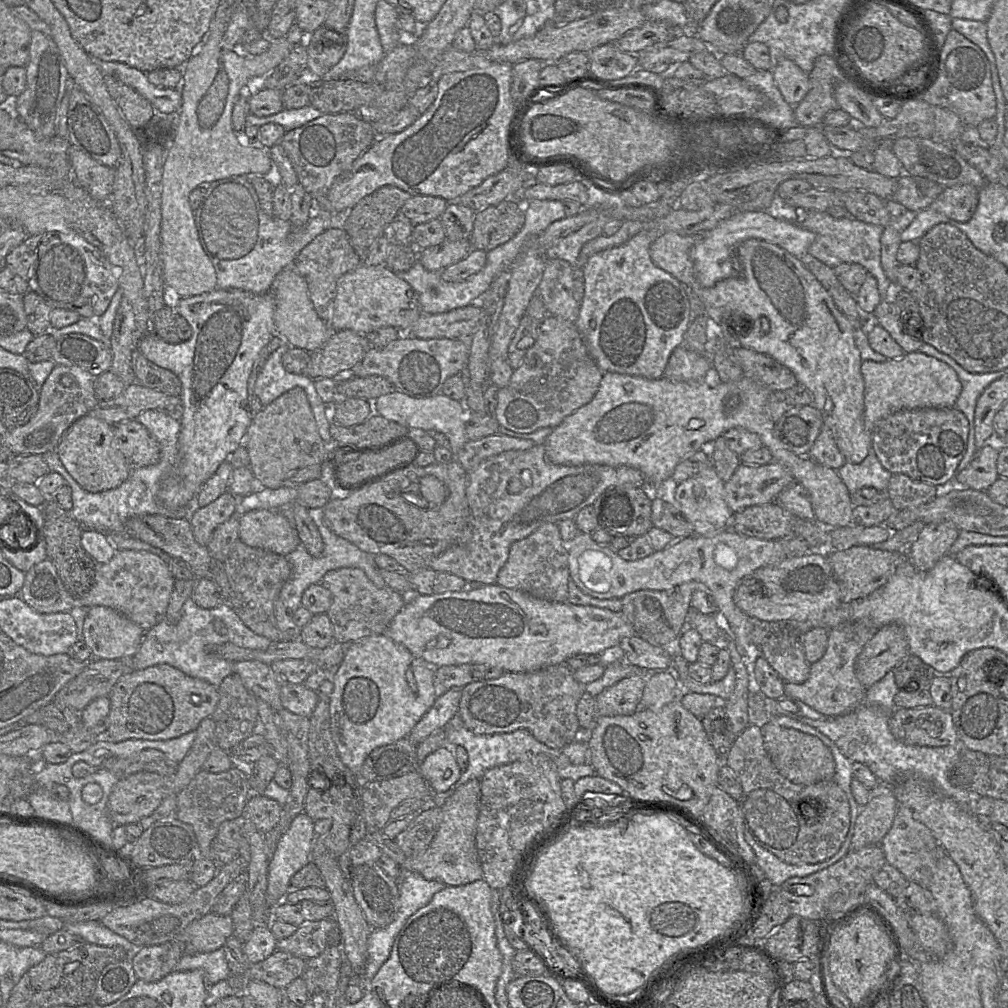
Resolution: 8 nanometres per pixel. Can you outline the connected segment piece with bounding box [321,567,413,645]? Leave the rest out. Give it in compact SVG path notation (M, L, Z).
M346 567L330 570L323 577L321 584L332 595L332 604L326 615L333 626L334 641L343 645L349 645L365 637L383 634L413 594L403 595L388 586L379 588L359 568Z

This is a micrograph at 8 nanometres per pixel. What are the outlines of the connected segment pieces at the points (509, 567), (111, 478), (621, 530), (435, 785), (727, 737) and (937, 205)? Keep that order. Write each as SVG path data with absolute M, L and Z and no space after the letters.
M546 523L510 546L508 559L498 573L496 584L548 601L568 602L569 579L567 544L561 539L557 524Z
M88 414L70 426L61 438L56 452L75 481L91 493L99 493L120 486L132 470L130 463L115 447L113 425Z
M646 487L608 488L592 504L597 520L612 537L646 535L651 522L652 493Z
M443 745L429 754L424 761L418 764L417 770L428 783L433 793L449 790L458 782L463 772L449 745Z
M719 703L703 718L702 724L708 739L714 747L719 759L724 762L737 738L726 715L723 703Z
M971 185L945 187L927 209L958 222L967 222L977 209L978 196L979 189Z

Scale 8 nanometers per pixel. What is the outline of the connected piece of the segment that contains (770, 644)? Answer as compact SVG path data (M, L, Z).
M783 621L770 622L769 635L762 641L760 655L785 682L804 683L811 663L806 659L802 633Z

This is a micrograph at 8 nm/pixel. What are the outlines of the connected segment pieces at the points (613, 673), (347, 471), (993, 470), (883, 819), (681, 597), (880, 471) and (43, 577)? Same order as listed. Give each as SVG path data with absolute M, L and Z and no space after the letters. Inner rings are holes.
M620 658L613 663L607 663L602 677L594 682L584 685L584 691L593 697L597 697L603 690L613 686L624 678L632 676L651 677L664 670L670 669L643 669L632 665L624 658Z
M407 440L378 453L359 454L357 459L340 464L337 469L337 480L343 485L359 482L409 461L414 452L414 444Z
M986 445L977 451L971 463L957 473L952 486L986 491L998 478L997 459L1000 449Z
M879 782L870 789L868 802L860 808L856 819L849 851L880 845L892 827L898 806L890 786Z
M691 581L669 590L638 590L621 598L621 612L634 627L636 634L648 643L660 647L672 647L687 624L687 613L692 595L699 589L707 589L702 583Z
M872 447L861 463L846 462L837 472L851 494L864 487L886 492L892 476L892 473L882 466Z
M49 558L25 573L25 582L19 596L39 613L70 612L77 604Z

